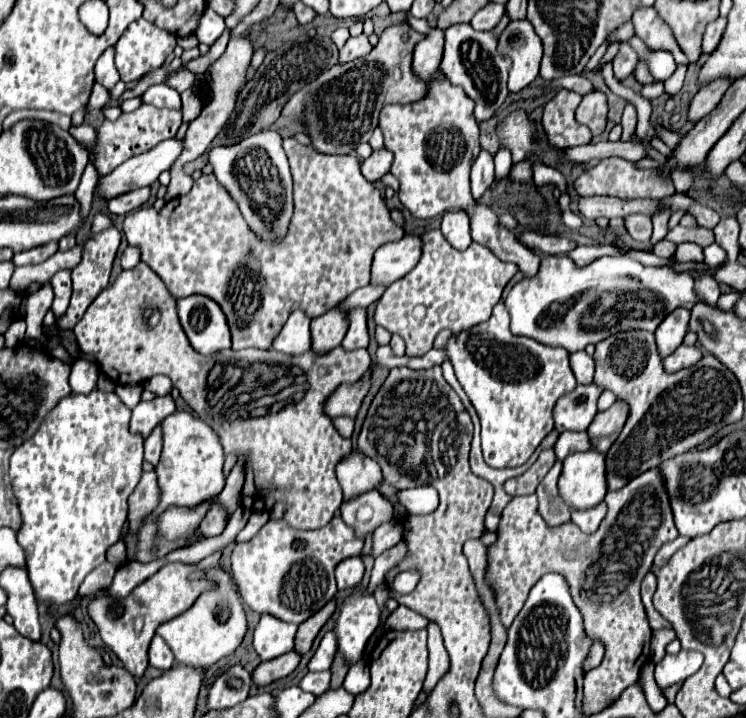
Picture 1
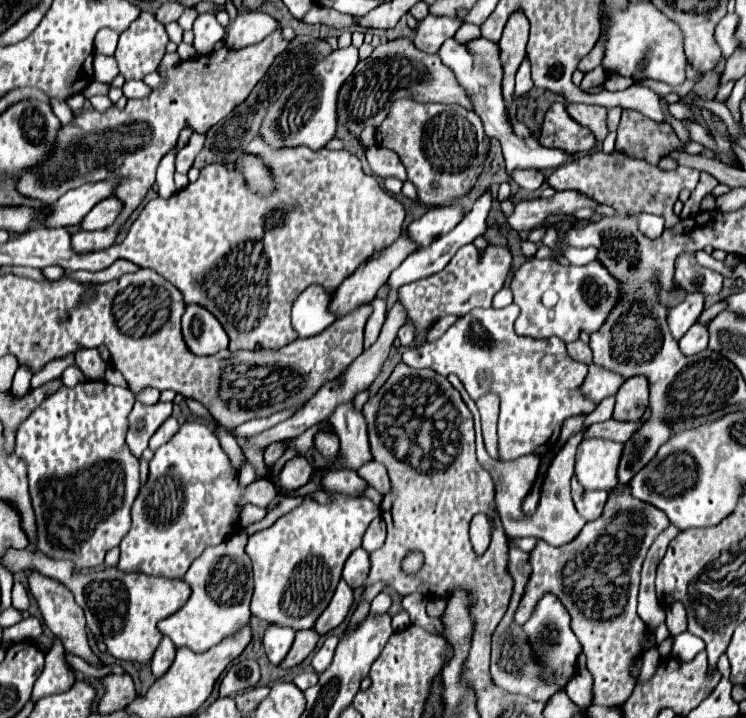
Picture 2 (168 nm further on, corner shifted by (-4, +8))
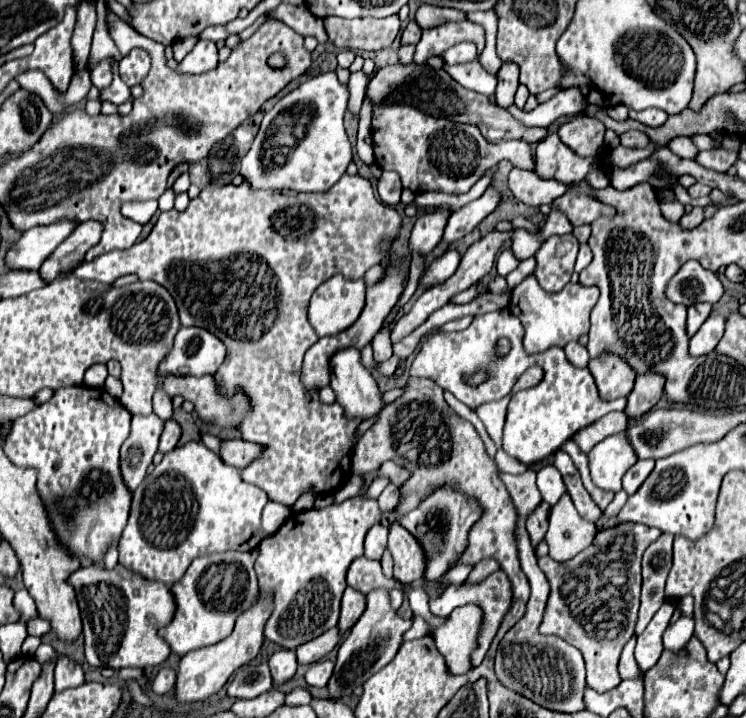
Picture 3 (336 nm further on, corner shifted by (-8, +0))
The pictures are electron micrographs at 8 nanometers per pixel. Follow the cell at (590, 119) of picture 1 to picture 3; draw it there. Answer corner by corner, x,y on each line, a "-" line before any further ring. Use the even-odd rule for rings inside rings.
574,116
570,122
560,126
558,136
578,156
596,158
604,148
604,132
606,128
600,120
590,116

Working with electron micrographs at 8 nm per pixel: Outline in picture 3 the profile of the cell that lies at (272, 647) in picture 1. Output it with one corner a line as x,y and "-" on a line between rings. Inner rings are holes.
278,650
270,658
270,672
274,686
282,686
296,674
296,652
294,650

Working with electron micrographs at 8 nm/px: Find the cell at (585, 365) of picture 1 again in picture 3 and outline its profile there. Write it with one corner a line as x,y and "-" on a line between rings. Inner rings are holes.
570,342
570,344
564,346
564,352
566,352
568,360
570,360
574,366
578,366
578,368
588,366
590,356
588,356
588,350
586,350
582,344
578,344
578,342

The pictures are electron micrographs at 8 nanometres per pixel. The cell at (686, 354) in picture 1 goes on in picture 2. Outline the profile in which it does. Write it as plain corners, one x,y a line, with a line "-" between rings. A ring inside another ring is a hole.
694,324
682,338
680,338
680,350
684,356
694,356
708,346
708,330
702,324

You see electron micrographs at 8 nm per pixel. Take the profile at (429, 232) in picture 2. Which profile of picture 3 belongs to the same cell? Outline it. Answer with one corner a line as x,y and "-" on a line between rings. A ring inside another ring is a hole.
490,186
484,196
480,196
478,200
462,206
460,210
454,210
446,230
444,230
444,242
456,242
460,238
464,238
468,232
472,232
490,212
496,210
496,206
500,204
500,194

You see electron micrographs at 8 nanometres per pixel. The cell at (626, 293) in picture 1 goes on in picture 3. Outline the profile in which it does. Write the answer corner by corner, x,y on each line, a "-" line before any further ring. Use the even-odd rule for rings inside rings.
534,276
524,278
510,296
510,306
508,310
520,318
522,326
524,326
524,350
528,354
536,354
536,352
544,352
550,346
566,346
572,340
578,340
578,336
588,332
590,326
590,310
594,308
594,304
598,302
598,288
596,286
580,286
576,284
566,284
562,292
558,294
550,294
546,290
540,288
538,280

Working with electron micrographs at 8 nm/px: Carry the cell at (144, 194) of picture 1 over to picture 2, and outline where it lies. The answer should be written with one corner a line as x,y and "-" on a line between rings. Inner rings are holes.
116,196
102,200
100,204
96,204
96,208
92,208
92,212
88,212
88,216
84,216
82,230
104,230
112,226
116,216
120,214
120,208
122,208
122,202

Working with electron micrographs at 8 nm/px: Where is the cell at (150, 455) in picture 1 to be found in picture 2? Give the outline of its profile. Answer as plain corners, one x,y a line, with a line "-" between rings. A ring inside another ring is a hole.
170,416
158,430
156,430
156,434
152,436
152,440
150,440
150,450
158,450
162,444
166,444
174,434
176,434
176,430
178,430
178,420
174,418
174,416

